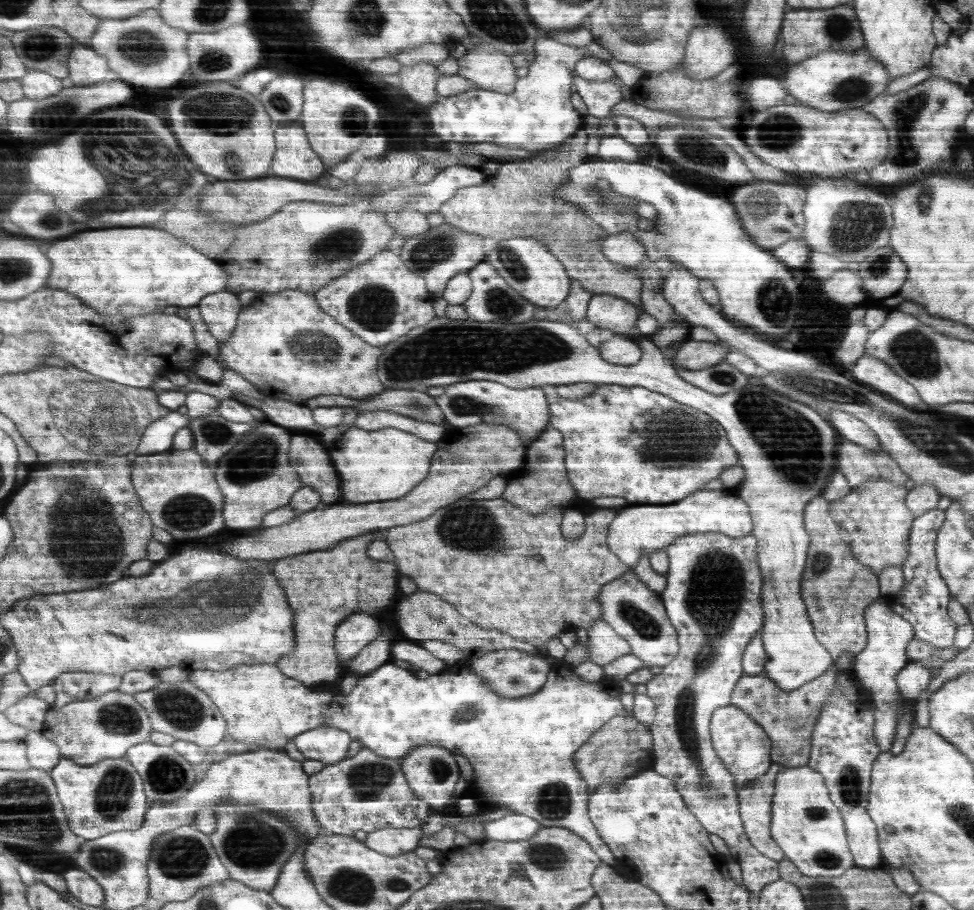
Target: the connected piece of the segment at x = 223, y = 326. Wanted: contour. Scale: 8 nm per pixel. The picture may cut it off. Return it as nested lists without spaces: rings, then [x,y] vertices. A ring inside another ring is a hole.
[[[231,291],[206,296],[198,305],[208,330],[219,343],[228,343],[238,329],[238,294]]]

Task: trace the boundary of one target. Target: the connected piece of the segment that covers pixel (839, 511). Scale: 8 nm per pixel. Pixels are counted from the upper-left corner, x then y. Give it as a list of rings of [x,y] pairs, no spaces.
[[[876,478],[852,488],[848,496],[832,504],[833,517],[850,537],[853,554],[878,575],[886,565],[903,567],[909,560],[909,543],[916,518],[907,506],[908,494],[906,486]]]

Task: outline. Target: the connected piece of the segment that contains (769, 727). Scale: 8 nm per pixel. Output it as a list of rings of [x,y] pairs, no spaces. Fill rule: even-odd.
[[[836,671],[825,672],[804,686],[786,692],[766,674],[744,675],[733,690],[730,705],[741,707],[766,730],[772,740],[773,764],[780,765],[783,769],[804,767],[809,763],[813,734],[822,712],[825,712],[826,701],[834,690],[835,677]]]

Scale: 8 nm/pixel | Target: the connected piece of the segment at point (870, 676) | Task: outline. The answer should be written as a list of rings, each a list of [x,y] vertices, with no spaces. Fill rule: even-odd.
[[[884,596],[882,602],[874,602],[872,606],[866,608],[864,612],[864,619],[866,620],[866,633],[868,633],[869,644],[866,648],[859,652],[854,659],[854,666],[852,672],[856,675],[860,687],[866,689],[870,706],[872,706],[872,714],[876,716],[876,729],[874,730],[874,738],[877,739],[881,752],[889,752],[893,747],[893,742],[897,740],[897,726],[899,724],[898,707],[902,705],[903,698],[900,691],[897,689],[897,675],[906,665],[908,659],[909,642],[914,636],[913,624],[906,622],[906,619],[896,612],[894,612],[885,602]]]

